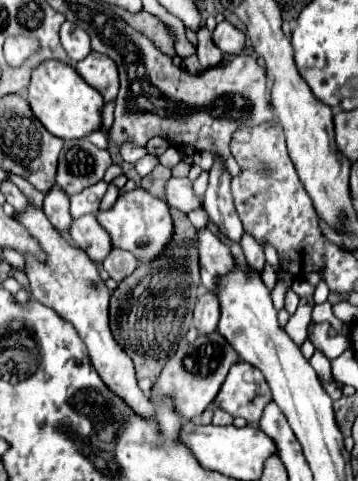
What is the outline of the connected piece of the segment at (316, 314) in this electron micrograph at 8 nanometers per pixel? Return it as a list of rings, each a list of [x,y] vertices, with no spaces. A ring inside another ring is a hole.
[[[324,302],[324,304],[316,304],[316,306],[314,306],[312,320],[314,320],[314,322],[330,322],[334,330],[338,330],[338,332],[342,330],[342,322],[334,318],[334,314],[332,314],[332,306],[330,306],[328,302]]]

